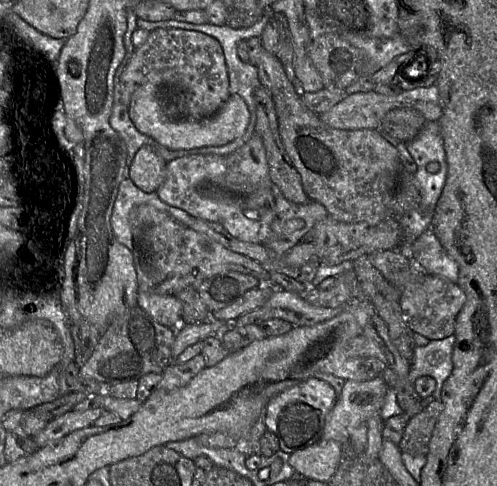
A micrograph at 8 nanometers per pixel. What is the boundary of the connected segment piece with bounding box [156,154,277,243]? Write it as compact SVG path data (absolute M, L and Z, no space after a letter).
M195 154L167 163L167 175L156 193L166 204L190 215L220 223L231 235L248 242L264 243L273 237L271 224L275 218L275 185L253 193L239 193L226 184L226 156Z

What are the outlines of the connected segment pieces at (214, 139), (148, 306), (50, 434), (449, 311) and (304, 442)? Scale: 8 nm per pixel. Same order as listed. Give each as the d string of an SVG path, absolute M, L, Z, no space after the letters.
M147 81L131 95L129 116L137 130L170 150L224 145L241 137L250 122L247 104L238 94L231 94L214 115L204 119L181 117L179 112L178 93L171 86L153 85Z
M139 291L138 306L163 326L176 329L181 324L182 303L176 296Z
M103 408L89 409L83 412L70 410L48 422L46 427L33 440L39 448L53 443L73 431L89 427L105 412Z
M425 275L407 284L401 291L400 306L408 327L415 333L432 340L453 335L455 321L466 301L466 295L458 283L443 277Z
M316 377L308 378L269 400L265 417L267 430L277 436L280 449L288 454L309 447L321 440L326 418L336 399L332 386Z

